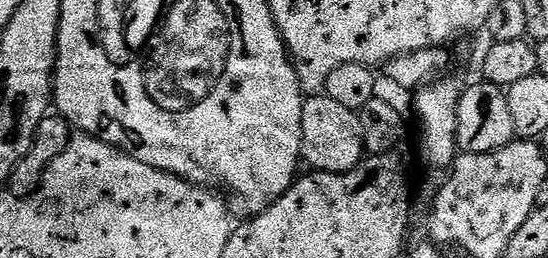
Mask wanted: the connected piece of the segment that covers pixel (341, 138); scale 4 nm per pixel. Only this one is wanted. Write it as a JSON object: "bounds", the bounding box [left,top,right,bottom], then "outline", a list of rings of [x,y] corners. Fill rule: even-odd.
{"bounds":[301,95,366,173],"outline":[[[324,95],[304,98],[301,120],[301,155],[310,170],[319,173],[349,173],[366,156],[361,118],[356,112]]]}

